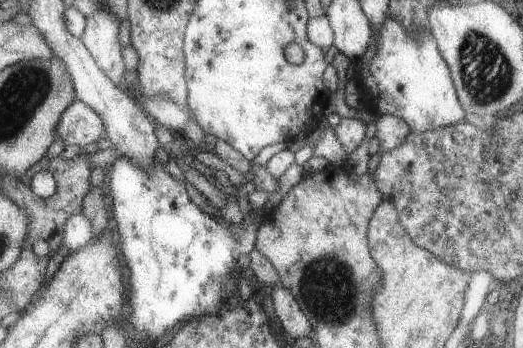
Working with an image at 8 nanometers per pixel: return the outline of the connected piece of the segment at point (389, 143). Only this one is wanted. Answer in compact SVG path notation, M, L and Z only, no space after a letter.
M381 114L376 123L376 137L383 153L391 152L403 144L413 129L401 117L392 114Z

